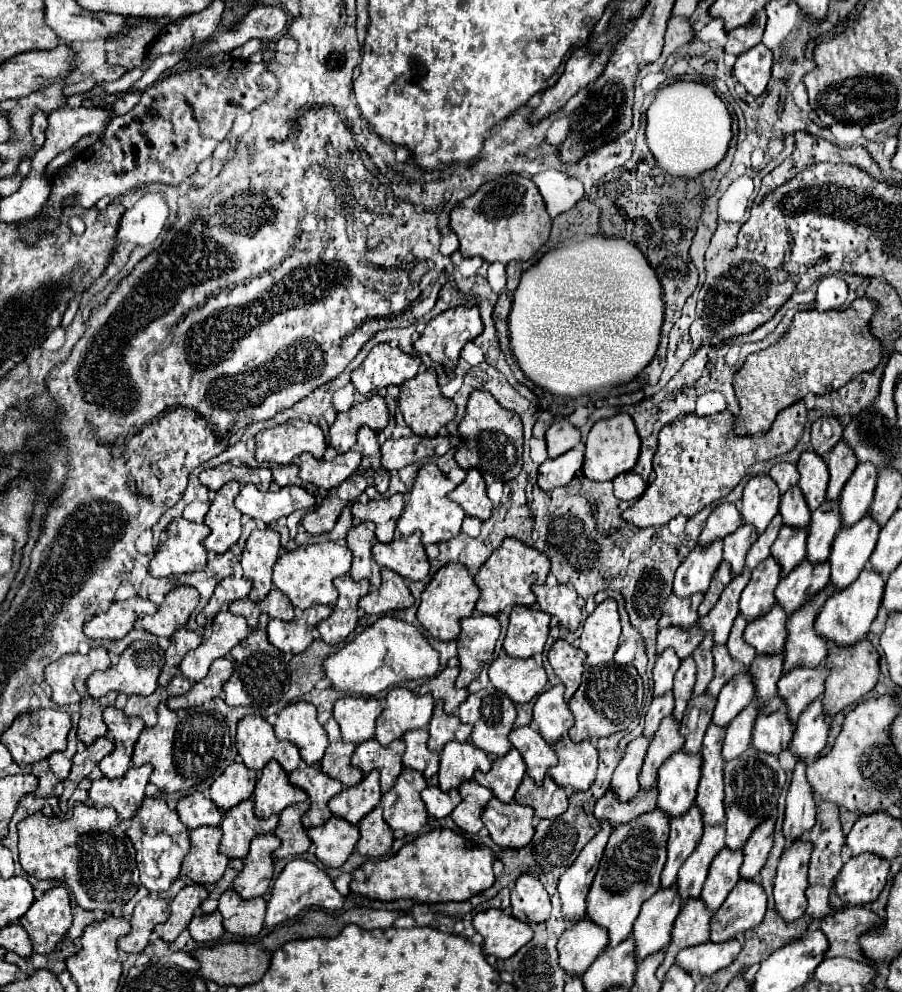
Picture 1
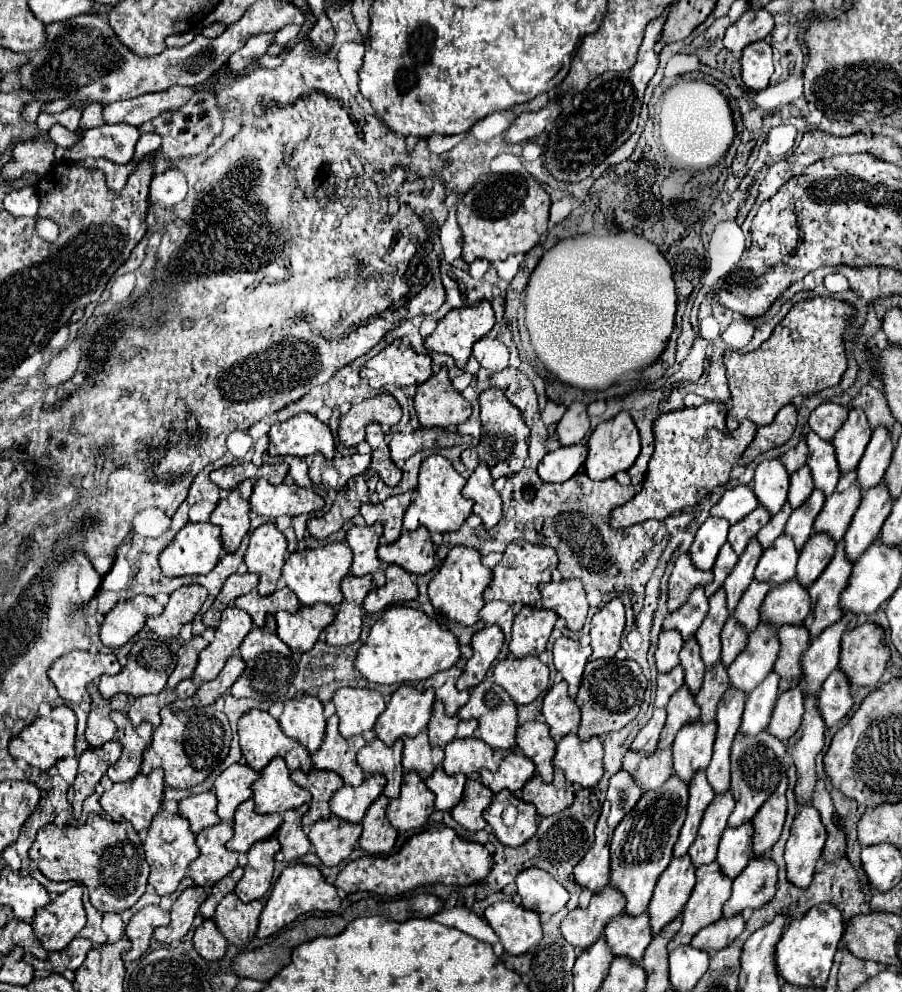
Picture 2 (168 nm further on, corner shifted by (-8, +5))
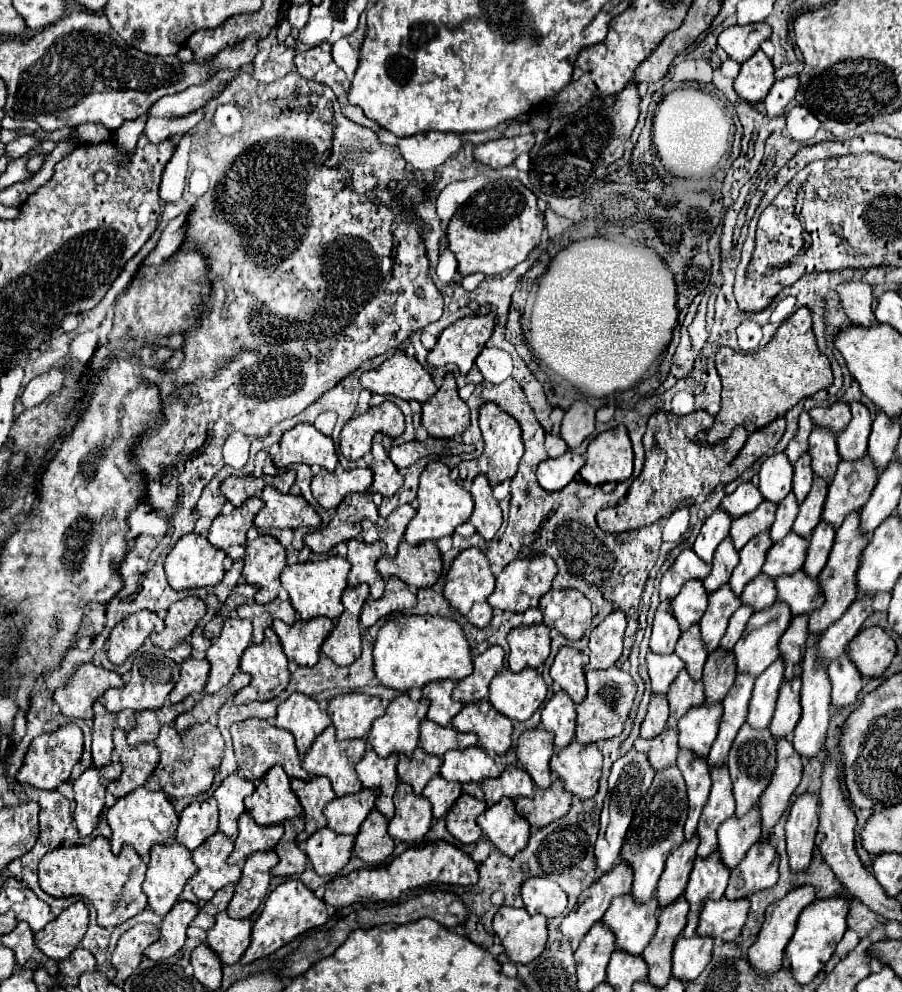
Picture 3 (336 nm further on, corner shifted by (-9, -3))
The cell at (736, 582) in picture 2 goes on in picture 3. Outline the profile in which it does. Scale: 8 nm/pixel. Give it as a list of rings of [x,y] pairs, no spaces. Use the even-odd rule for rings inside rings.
[[[762,532],[760,536],[754,536],[742,550],[740,550],[740,562],[732,572],[730,578],[730,588],[740,594],[744,590],[744,586],[756,578],[762,570],[762,564],[766,560],[766,552],[772,546],[772,538],[768,536],[768,532]]]

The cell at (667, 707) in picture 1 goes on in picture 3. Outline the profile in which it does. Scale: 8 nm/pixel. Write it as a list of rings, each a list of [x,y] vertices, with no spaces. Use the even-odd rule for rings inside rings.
[[[648,650],[646,668],[648,668],[650,682],[652,682],[652,692],[666,694],[668,686],[676,678],[676,674],[684,668],[684,662],[676,654],[660,656],[660,654],[654,654],[654,652]]]

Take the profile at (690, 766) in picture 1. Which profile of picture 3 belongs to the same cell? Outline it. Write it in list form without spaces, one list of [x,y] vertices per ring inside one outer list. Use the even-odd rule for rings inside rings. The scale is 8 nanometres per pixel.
[[[702,702],[700,706],[690,708],[680,720],[678,720],[678,730],[680,730],[680,748],[688,748],[694,754],[706,758],[710,752],[712,742],[718,736],[718,724],[722,718],[722,708],[720,702],[716,704],[706,704]]]

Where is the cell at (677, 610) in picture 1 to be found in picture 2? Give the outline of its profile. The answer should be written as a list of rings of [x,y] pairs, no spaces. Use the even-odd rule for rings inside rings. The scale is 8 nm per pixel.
[[[683,554],[677,558],[675,562],[675,570],[669,578],[669,612],[675,612],[681,604],[685,604],[691,596],[691,592],[697,588],[697,586],[705,586],[713,580],[713,572],[705,572],[705,570],[699,570],[691,564],[691,558],[689,554]]]

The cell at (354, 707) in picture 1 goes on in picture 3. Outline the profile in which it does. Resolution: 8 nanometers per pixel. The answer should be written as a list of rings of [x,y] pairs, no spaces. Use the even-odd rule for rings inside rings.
[[[338,694],[328,702],[328,716],[336,728],[338,740],[366,738],[376,718],[386,712],[382,702],[368,694]]]

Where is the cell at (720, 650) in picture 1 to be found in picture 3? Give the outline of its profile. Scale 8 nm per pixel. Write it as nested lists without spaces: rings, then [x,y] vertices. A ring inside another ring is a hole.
[[[744,604],[744,606],[740,606],[740,608],[732,614],[732,620],[730,620],[730,624],[728,624],[728,630],[726,630],[726,634],[722,636],[722,640],[720,640],[720,648],[726,648],[726,650],[732,650],[732,648],[734,648],[734,644],[738,642],[738,638],[740,638],[742,632],[744,632],[746,622],[748,622],[748,618],[752,616],[752,612],[754,612],[754,610]]]

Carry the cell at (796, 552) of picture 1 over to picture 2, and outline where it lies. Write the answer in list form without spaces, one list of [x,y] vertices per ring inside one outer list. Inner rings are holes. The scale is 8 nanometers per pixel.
[[[813,490],[813,494],[809,496],[807,504],[803,504],[797,510],[793,510],[791,518],[787,520],[783,534],[787,534],[787,536],[793,538],[793,542],[795,542],[795,546],[797,546],[799,552],[803,550],[803,546],[811,538],[811,534],[813,534],[813,522],[817,518],[819,510],[823,508],[823,504],[825,504],[823,492],[821,490]]]

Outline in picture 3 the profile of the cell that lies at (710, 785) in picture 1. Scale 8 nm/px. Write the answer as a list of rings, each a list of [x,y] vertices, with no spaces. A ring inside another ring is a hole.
[[[738,672],[732,688],[728,690],[726,698],[722,700],[724,706],[724,716],[720,722],[720,730],[718,730],[718,738],[712,744],[712,750],[708,754],[708,764],[716,766],[722,764],[728,756],[728,750],[736,738],[736,732],[740,730],[740,726],[746,722],[746,714],[748,714],[748,702],[752,696],[752,688],[754,688],[754,680],[752,676],[748,676],[748,672]]]

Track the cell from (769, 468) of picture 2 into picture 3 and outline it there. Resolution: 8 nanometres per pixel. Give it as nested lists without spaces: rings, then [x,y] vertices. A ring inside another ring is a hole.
[[[772,454],[762,462],[762,468],[758,472],[758,486],[766,500],[780,502],[790,490],[792,490],[792,472],[794,466],[788,462],[788,458],[782,454]]]

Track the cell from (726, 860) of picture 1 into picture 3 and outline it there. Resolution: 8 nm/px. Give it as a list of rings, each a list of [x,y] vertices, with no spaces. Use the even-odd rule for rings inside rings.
[[[758,804],[756,808],[752,808],[752,812],[748,812],[748,816],[730,816],[728,820],[724,820],[724,824],[720,824],[718,828],[718,850],[722,862],[728,868],[734,868],[744,858],[748,848],[760,838],[760,832]]]

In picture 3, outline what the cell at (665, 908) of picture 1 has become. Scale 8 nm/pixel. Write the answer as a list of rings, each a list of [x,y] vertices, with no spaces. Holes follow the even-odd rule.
[[[698,836],[682,842],[680,848],[676,848],[676,852],[668,856],[656,888],[656,900],[660,906],[672,904],[684,892],[696,860],[696,848],[698,848]]]

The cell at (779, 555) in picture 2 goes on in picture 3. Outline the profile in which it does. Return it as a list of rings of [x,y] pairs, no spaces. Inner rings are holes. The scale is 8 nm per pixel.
[[[788,532],[788,536],[780,540],[780,544],[774,544],[768,550],[762,572],[768,574],[770,578],[778,578],[782,574],[792,574],[800,570],[806,560],[806,548],[808,548],[808,540],[796,536],[796,532]]]

